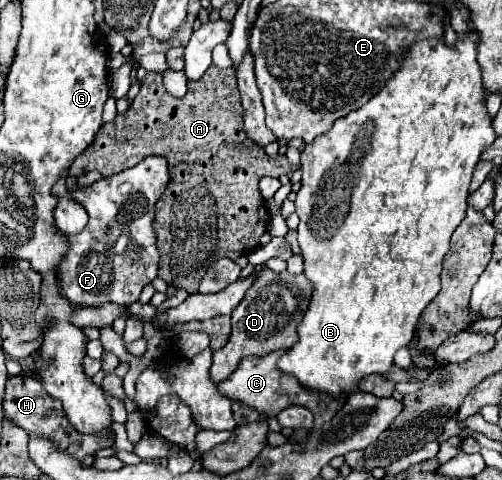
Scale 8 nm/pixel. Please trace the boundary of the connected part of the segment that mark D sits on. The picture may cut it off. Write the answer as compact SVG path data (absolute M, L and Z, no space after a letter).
M264 269L248 289L238 309L234 309L232 313L232 333L228 343L222 349L214 351L210 381L224 381L238 367L238 361L242 357L264 357L266 353L270 353L268 349L288 349L288 343L296 341L296 323L302 319L308 307L310 293L312 285L304 275L290 275L288 271L274 273L270 269Z

